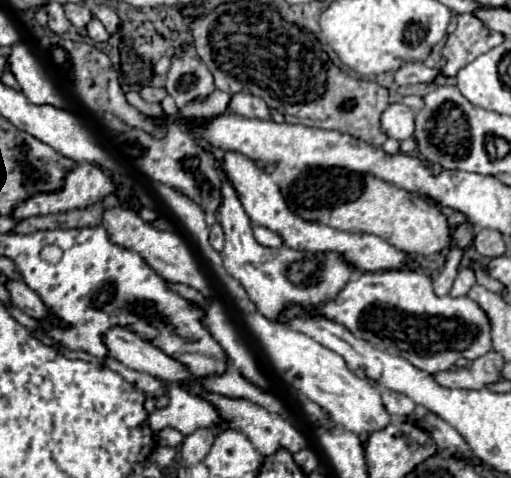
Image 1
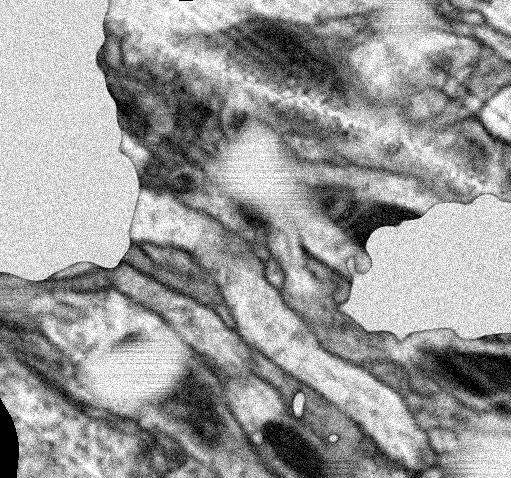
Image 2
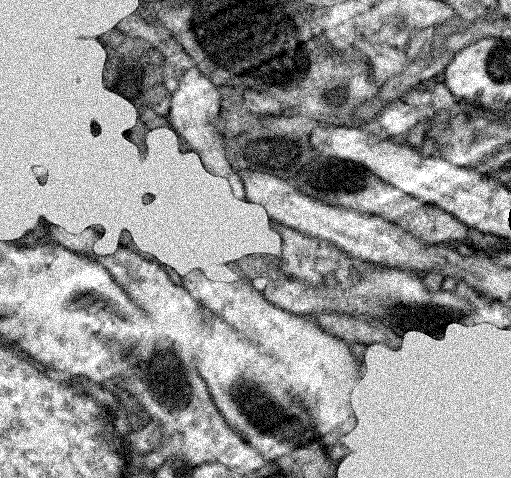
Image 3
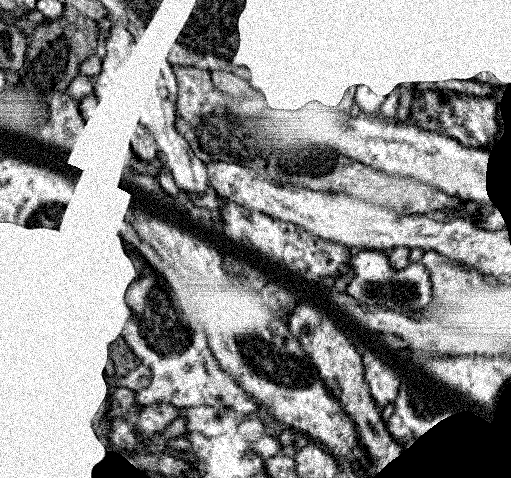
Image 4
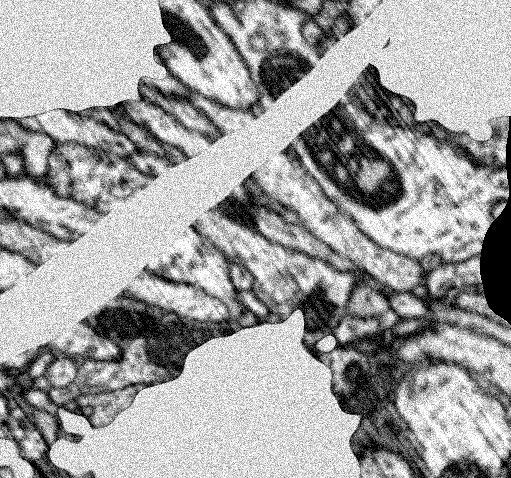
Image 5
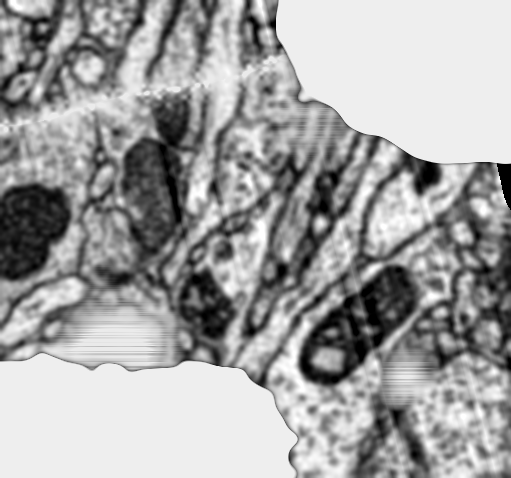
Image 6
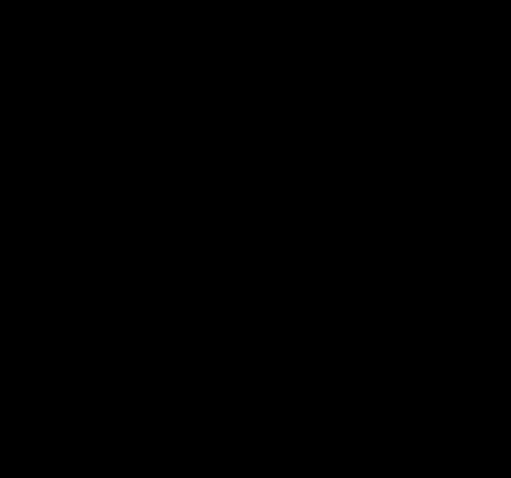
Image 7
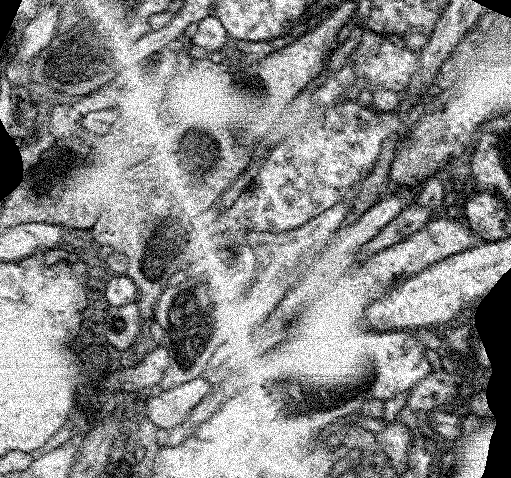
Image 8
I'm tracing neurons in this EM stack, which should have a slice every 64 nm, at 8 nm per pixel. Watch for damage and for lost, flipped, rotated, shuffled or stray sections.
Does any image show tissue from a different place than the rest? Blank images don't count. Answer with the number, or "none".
none

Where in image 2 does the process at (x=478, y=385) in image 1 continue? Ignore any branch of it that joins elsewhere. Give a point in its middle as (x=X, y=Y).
(x=500, y=421)

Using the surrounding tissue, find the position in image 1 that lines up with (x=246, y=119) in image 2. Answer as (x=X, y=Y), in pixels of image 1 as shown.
(x=194, y=81)

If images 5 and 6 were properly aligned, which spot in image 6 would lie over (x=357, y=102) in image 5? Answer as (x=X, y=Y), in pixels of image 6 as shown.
(x=401, y=340)

